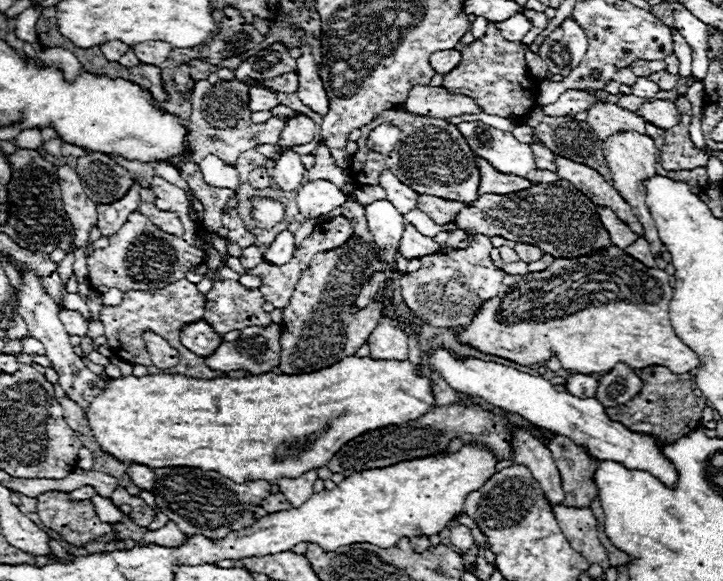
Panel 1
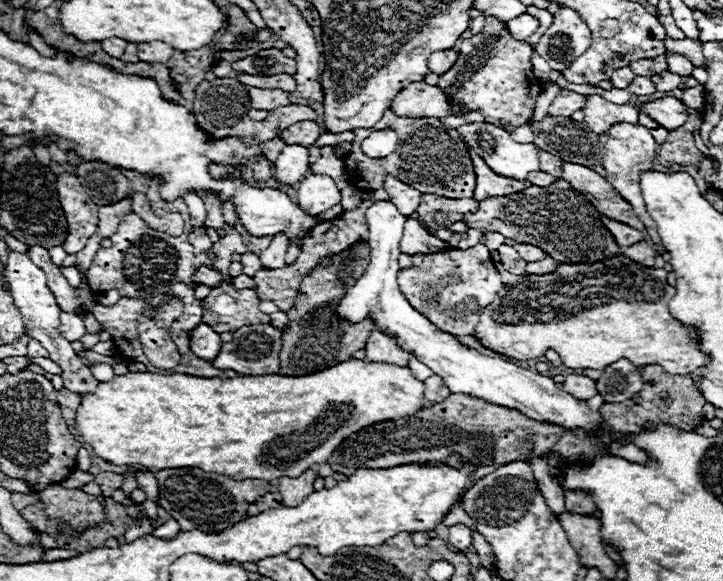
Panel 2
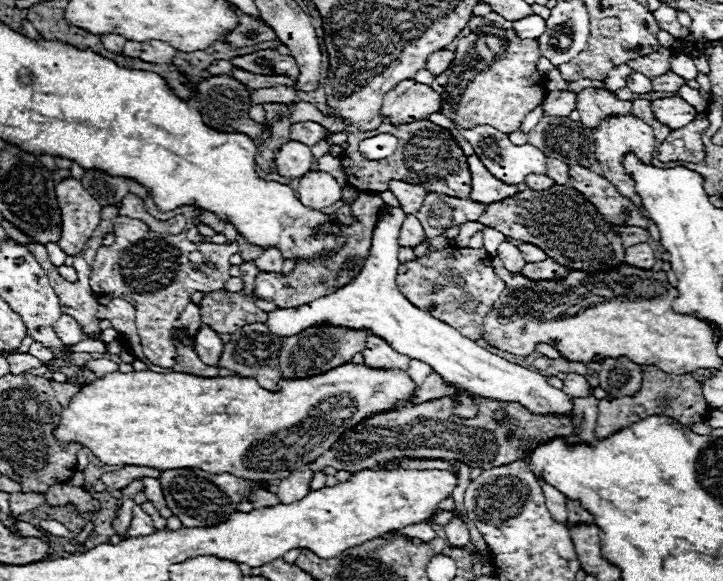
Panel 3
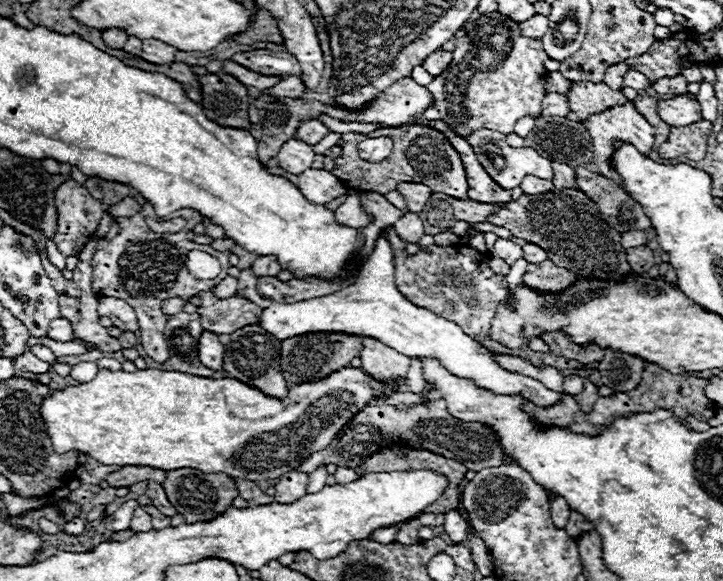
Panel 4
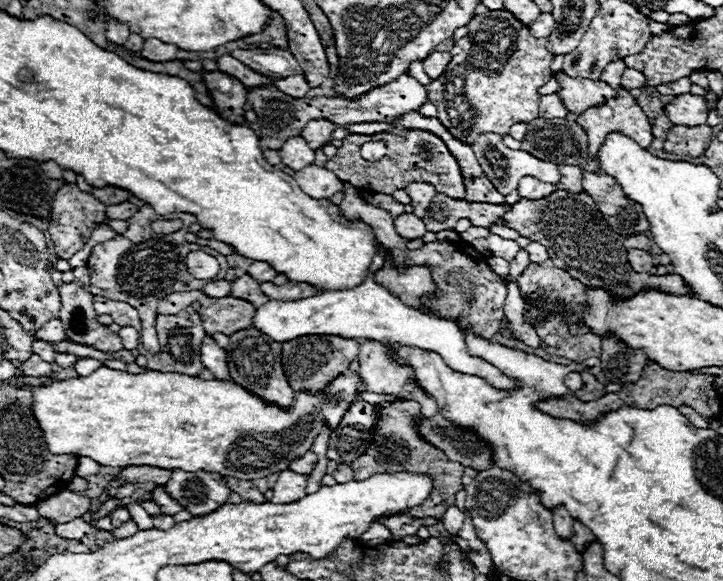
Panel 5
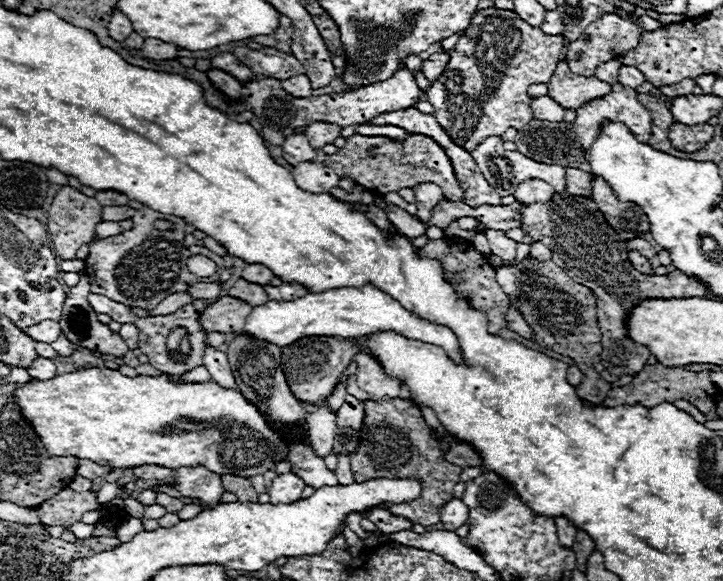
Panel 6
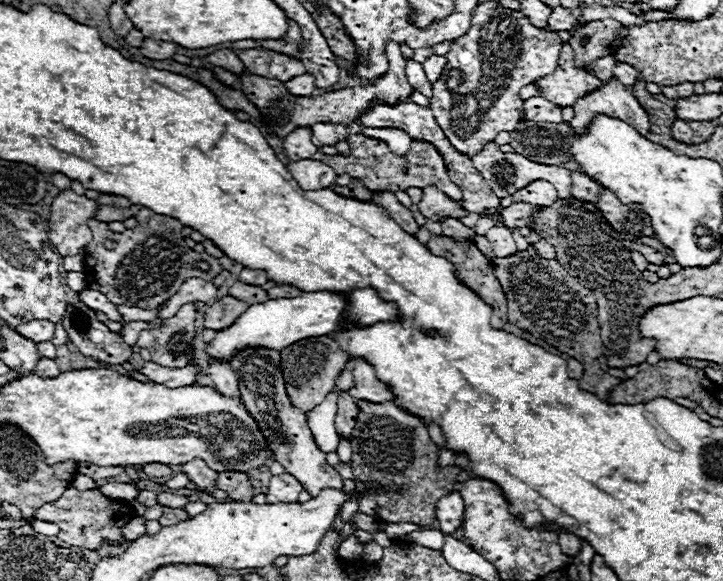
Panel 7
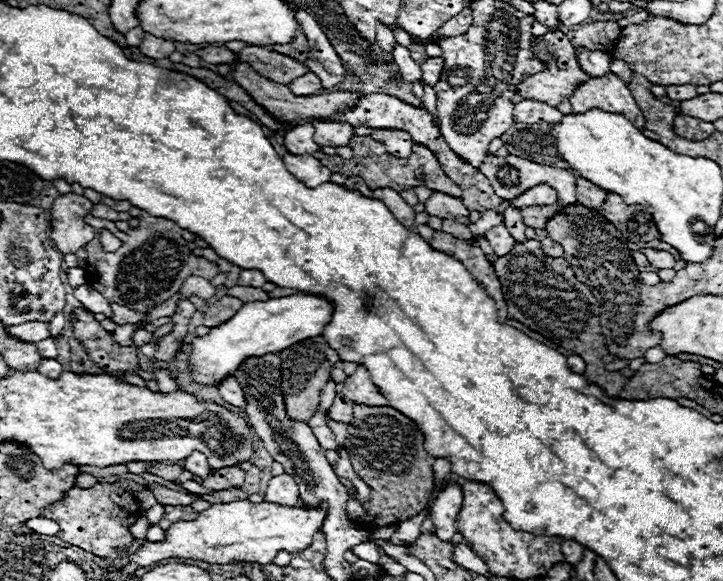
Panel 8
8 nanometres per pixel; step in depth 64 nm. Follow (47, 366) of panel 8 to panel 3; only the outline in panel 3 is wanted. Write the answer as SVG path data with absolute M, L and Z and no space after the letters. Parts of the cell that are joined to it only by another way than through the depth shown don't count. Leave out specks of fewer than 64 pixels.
M10 354L10 356L6 356L8 360L10 360L10 370L12 370L12 374L22 374L22 372L28 372L28 370L32 370L32 368L42 368L42 366L46 366L44 362L40 362L38 358L34 358L32 354Z

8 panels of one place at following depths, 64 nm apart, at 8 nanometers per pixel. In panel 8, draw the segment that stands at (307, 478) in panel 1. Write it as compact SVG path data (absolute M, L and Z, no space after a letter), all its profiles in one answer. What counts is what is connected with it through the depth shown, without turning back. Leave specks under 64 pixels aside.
M288 474L274 476L268 482L264 500L274 502L274 504L284 504L284 506L298 506L298 486L296 486L294 478Z

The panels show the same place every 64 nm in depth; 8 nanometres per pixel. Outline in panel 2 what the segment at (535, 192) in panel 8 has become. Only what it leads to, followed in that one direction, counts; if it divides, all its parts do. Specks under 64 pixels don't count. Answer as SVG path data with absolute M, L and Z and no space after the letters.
M530 172L530 176L526 178L532 186L550 186L554 182L554 176L546 174L546 172Z

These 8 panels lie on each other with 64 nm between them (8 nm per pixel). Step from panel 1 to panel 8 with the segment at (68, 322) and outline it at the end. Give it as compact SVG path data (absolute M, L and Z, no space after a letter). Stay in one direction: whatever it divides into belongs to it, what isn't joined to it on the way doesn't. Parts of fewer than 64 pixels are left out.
M24 322L18 326L6 326L6 332L14 338L31 343L37 343L50 336L48 324L42 324L42 322Z

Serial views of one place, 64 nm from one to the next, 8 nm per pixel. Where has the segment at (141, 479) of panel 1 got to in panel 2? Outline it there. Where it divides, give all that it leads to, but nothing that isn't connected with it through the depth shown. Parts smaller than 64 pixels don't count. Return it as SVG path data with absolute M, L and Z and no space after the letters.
M148 470L138 472L136 480L138 480L138 486L146 492L146 496L158 504L158 480L154 478L154 474Z

